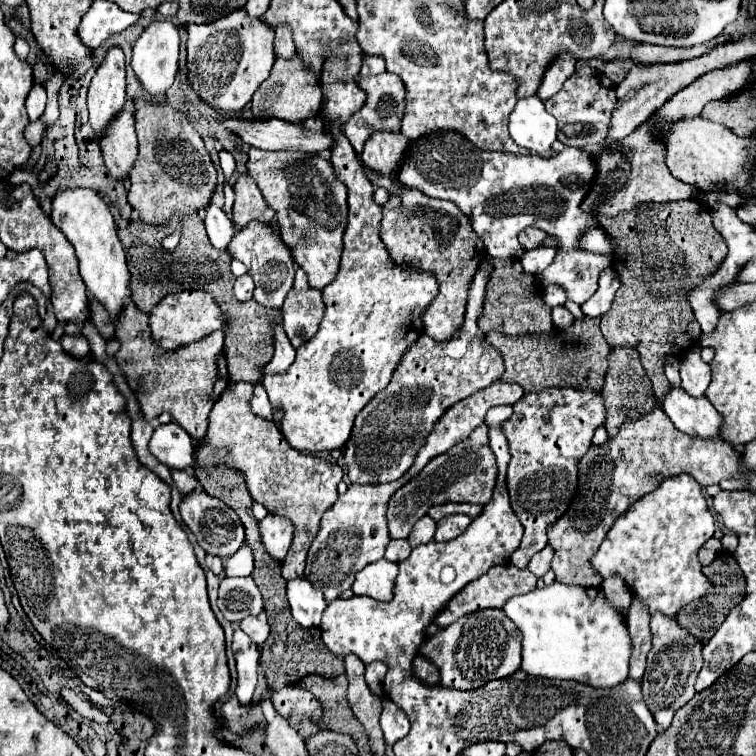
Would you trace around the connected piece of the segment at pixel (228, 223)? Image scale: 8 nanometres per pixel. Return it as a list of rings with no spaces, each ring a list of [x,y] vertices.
[[[215,203],[209,205],[207,209],[205,227],[207,227],[207,235],[213,247],[219,251],[227,251],[231,239],[235,237],[235,227],[233,227],[233,221]]]

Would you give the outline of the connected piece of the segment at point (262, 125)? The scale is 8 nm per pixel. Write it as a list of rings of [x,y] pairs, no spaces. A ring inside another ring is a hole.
[[[231,117],[223,121],[227,129],[231,129],[241,141],[257,149],[269,151],[323,151],[329,149],[329,137],[325,133],[305,133],[301,125],[289,125],[285,121],[241,121]]]

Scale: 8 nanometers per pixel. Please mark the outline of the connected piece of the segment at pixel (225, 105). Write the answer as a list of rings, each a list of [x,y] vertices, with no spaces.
[[[241,9],[221,21],[187,27],[187,81],[197,97],[217,113],[215,119],[239,113],[269,77],[273,63],[273,29],[261,19],[247,17]]]

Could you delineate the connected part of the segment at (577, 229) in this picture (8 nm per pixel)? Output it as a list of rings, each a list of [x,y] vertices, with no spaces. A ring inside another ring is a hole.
[[[433,133],[429,137],[421,137],[421,141],[415,141],[409,145],[405,153],[405,165],[401,165],[401,183],[421,189],[425,195],[435,199],[453,201],[469,219],[475,229],[475,233],[483,239],[487,253],[491,257],[515,257],[515,237],[525,227],[533,225],[543,229],[545,233],[559,239],[559,255],[555,261],[539,275],[537,283],[541,287],[547,285],[559,285],[565,289],[567,299],[575,301],[577,305],[583,305],[595,291],[601,271],[611,267],[611,257],[607,255],[593,255],[593,253],[581,253],[575,249],[577,237],[591,227],[595,221],[593,217],[585,217],[577,205],[581,203],[581,197],[585,197],[585,189],[589,189],[589,177],[593,177],[593,159],[585,157],[579,149],[565,147],[563,153],[555,157],[541,157],[541,155],[513,155],[513,153],[493,153],[493,151],[481,151],[473,143],[465,141],[459,133]]]

